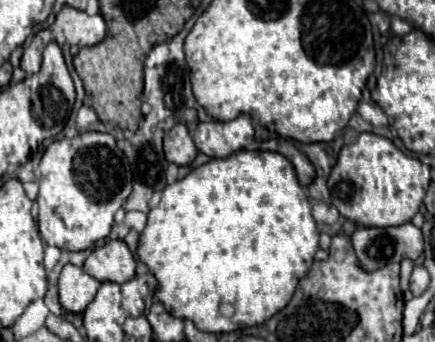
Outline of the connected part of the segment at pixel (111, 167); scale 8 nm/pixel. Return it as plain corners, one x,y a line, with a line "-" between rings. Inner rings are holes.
78,133
72,139
54,141
40,161
40,193
38,193
38,229
46,245
64,251
84,251
96,241
106,239
114,225
114,213
132,193
132,175
126,155
116,147
110,133

